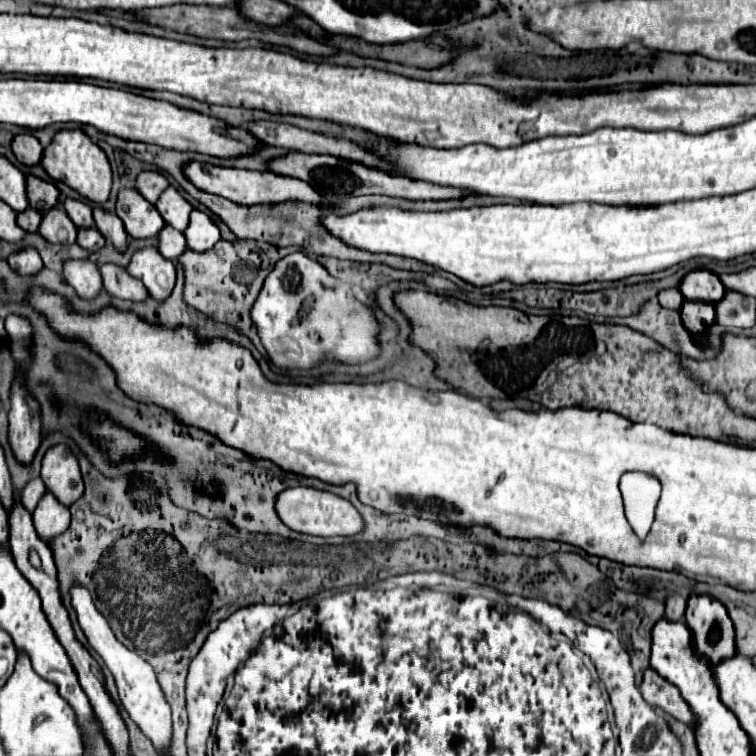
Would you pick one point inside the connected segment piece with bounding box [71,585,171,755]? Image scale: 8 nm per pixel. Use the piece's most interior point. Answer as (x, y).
(140, 693)

